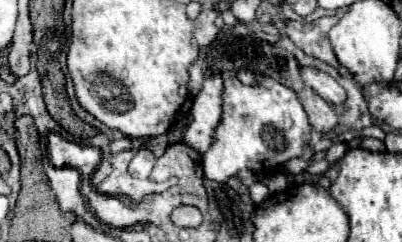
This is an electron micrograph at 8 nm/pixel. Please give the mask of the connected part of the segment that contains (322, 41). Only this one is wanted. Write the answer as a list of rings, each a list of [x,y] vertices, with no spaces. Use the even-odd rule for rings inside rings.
[[[323,17],[323,19],[317,19],[313,23],[297,23],[297,21],[285,21],[283,29],[285,33],[289,35],[289,39],[301,47],[307,55],[311,57],[317,57],[325,63],[329,63],[331,67],[337,69],[339,75],[347,77],[347,79],[353,79],[353,73],[349,73],[349,69],[345,69],[333,49],[331,49],[331,43],[329,43],[329,31],[331,27],[339,21],[339,17]]]

